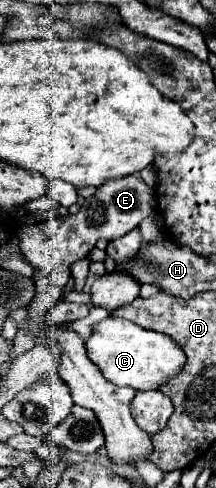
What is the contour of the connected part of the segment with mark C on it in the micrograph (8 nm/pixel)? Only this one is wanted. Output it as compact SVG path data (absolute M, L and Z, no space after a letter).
M113 316L93 326L93 336L85 342L85 346L87 356L99 366L109 382L117 386L131 386L135 390L159 390L159 386L183 372L187 362L183 348L171 336L139 328L129 320Z

